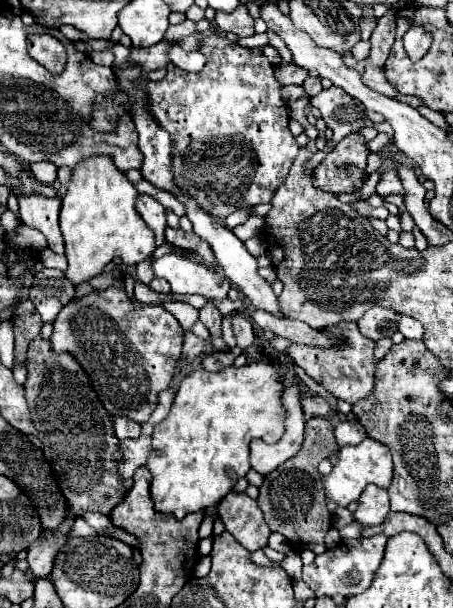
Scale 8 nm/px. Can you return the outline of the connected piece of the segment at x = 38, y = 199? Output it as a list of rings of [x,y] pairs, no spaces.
[[[31,194],[31,196],[21,196],[21,198],[17,196],[17,200],[19,200],[19,214],[21,214],[23,224],[43,232],[49,248],[55,254],[63,254],[65,242],[59,230],[61,198],[45,198],[41,194]]]

